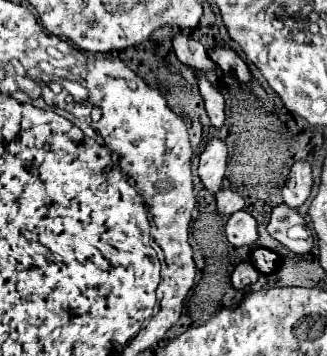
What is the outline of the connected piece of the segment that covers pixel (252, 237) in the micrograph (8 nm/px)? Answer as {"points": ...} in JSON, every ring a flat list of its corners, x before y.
{"points":[[236,211,230,215,226,223,226,237,234,247,256,247,258,243,258,229,256,229,256,219,248,211]]}

